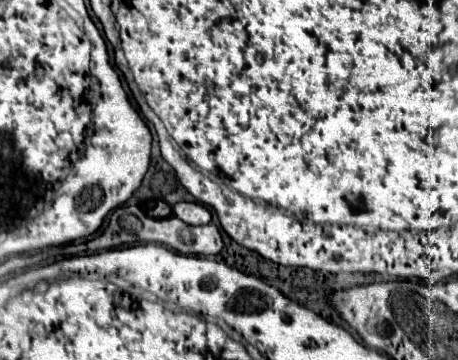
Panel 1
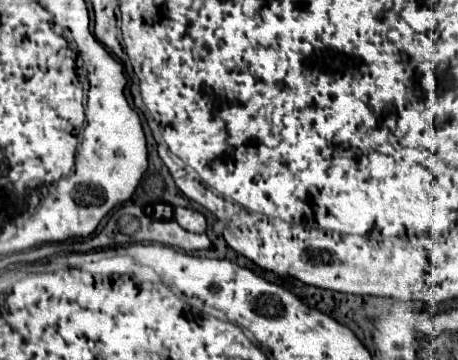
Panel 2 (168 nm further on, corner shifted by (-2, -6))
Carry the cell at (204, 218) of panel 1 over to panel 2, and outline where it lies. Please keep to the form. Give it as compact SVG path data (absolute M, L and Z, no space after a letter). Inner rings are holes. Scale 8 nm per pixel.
M174 208L174 220L188 232L204 234L206 232L206 218L190 208Z

